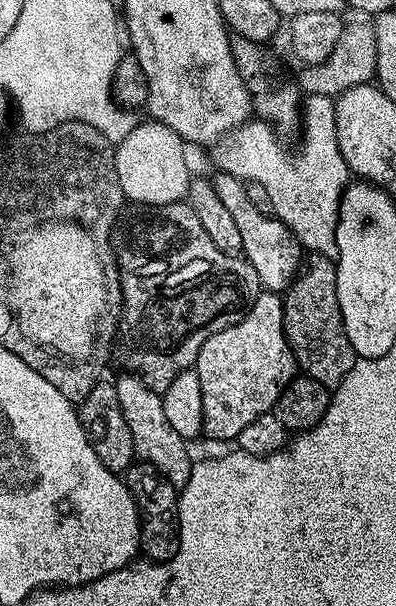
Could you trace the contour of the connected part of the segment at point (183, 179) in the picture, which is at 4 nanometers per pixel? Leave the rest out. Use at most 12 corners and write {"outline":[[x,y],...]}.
{"outline":[[133,125],[114,150],[125,199],[179,202],[190,173],[180,134]]}

